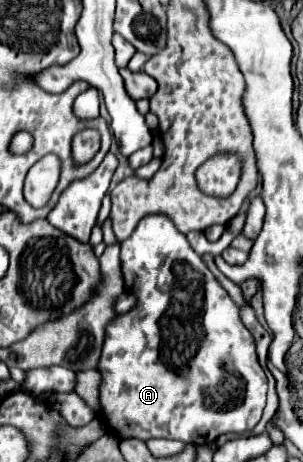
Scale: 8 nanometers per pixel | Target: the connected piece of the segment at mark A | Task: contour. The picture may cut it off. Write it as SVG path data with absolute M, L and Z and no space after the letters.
M156 214L146 216L136 226L134 234L120 244L120 260L122 260L122 274L124 274L124 290L130 292L136 298L136 304L130 312L118 314L116 320L110 320L108 322L110 326L106 326L106 338L104 338L102 354L100 354L100 360L98 360L98 372L102 376L102 382L100 382L100 388L98 388L100 390L100 410L102 412L96 414L96 418L102 420L106 430L110 430L110 434L114 434L118 440L126 440L126 438L138 438L138 440L168 438L168 440L192 442L192 444L200 446L200 444L212 444L220 434L226 434L226 432L236 432L236 434L250 432L258 424L258 420L262 416L262 410L264 410L264 404L266 404L266 374L258 364L254 338L240 320L240 308L232 302L228 292L218 284L218 280L208 270L204 260L190 248L186 236L176 230L172 220L168 220L164 216L156 216Z

